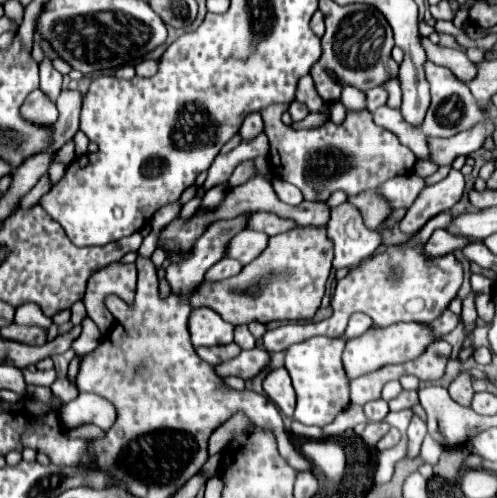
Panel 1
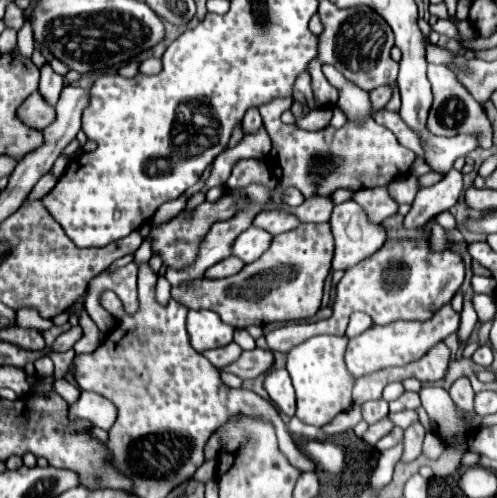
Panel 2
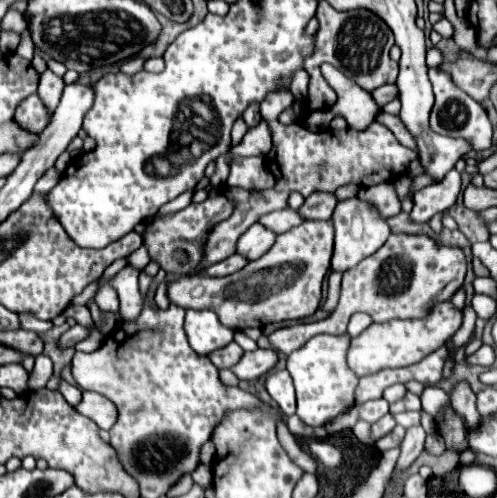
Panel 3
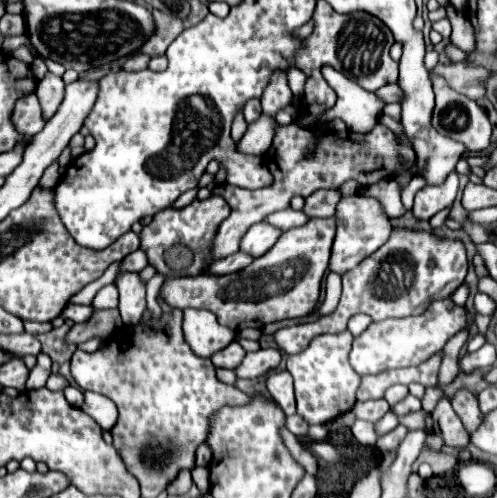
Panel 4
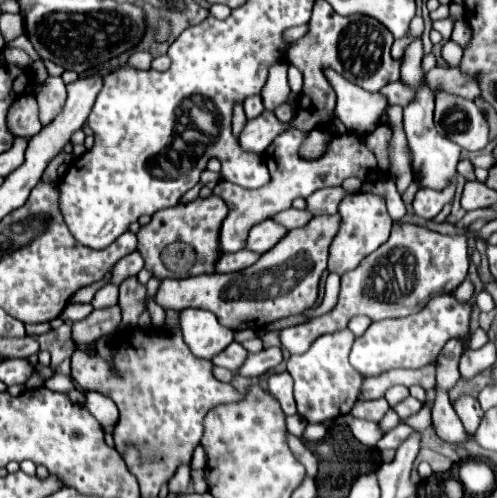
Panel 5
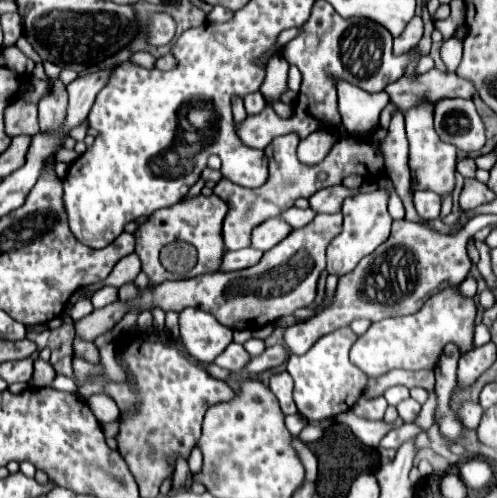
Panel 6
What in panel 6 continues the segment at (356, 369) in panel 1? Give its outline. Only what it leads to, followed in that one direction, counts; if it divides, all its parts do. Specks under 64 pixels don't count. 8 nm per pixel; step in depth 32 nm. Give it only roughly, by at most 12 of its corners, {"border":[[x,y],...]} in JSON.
{"border":[[458,288],[374,322],[350,360],[368,376],[436,368],[472,348],[476,302]]}

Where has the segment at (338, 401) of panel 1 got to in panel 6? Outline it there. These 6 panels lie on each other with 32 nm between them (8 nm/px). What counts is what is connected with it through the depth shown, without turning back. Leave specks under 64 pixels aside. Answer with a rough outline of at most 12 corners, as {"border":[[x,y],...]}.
{"border":[[340,328],[288,358],[294,402],[308,422],[348,412],[366,374]]}

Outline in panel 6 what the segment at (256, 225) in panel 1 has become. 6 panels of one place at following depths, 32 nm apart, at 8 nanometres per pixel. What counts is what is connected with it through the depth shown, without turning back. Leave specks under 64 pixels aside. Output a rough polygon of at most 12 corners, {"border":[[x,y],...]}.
{"border":[[300,208],[280,214],[292,228],[302,228],[316,214]]}

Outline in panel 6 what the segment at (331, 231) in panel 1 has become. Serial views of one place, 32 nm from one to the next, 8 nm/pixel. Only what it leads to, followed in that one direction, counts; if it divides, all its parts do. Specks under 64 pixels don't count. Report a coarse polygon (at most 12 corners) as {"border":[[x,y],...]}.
{"border":[[388,192],[342,204],[342,232],[328,246],[328,274],[352,272],[388,240]]}

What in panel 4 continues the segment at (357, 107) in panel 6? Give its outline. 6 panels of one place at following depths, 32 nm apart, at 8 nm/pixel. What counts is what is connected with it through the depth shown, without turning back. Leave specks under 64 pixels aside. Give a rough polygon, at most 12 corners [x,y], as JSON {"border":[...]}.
{"border":[[324,66],[326,82],[338,102],[316,118],[334,118],[350,130],[368,132],[384,104],[332,66]]}

